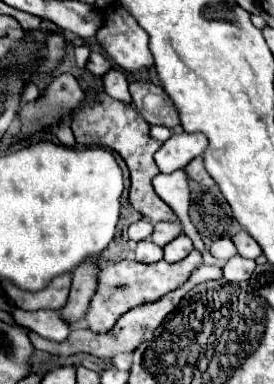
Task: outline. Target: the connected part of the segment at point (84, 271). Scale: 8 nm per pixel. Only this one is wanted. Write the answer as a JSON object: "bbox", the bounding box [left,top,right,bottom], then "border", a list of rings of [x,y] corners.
{"bbox":[59,258,97,326],"border":[[[89,258],[73,272],[73,284],[71,284],[67,304],[59,310],[63,322],[73,326],[85,316],[89,300],[91,300],[91,296],[95,292],[95,282],[97,282],[95,268],[97,266],[93,264],[93,258]]]}

